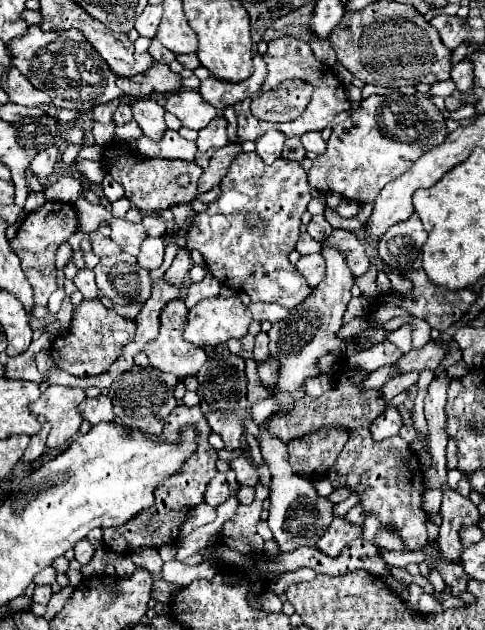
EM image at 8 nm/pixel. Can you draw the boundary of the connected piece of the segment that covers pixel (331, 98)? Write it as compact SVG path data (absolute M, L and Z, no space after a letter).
M282 37L282 39L274 39L268 43L268 51L264 53L264 63L268 65L268 73L266 73L266 81L262 83L264 91L270 91L274 87L278 87L278 83L286 81L286 79L304 79L310 81L314 85L314 101L318 101L318 113L304 113L298 119L294 119L294 123L286 123L286 129L280 129L286 137L300 137L308 131L322 131L324 127L328 127L332 123L332 119L350 109L350 101L346 99L346 91L342 87L342 83L338 81L338 77L334 75L332 69L328 69L322 61L318 61L310 49L308 43L298 41L294 37Z

